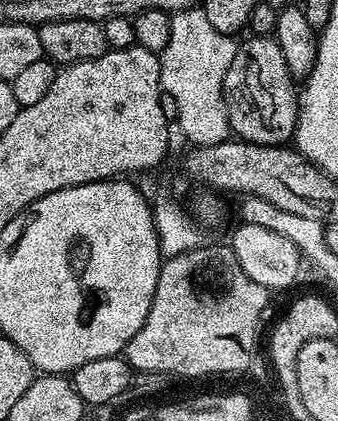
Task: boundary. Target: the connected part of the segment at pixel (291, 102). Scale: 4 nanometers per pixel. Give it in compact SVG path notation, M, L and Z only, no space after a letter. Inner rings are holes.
M256 35L247 37L244 43L242 40L236 46L233 65L229 65L229 73L225 73L223 86L232 132L243 142L262 147L286 144L294 136L299 120L296 87L296 80L289 73L289 65L285 65L285 53L281 53L281 47L274 37Z

